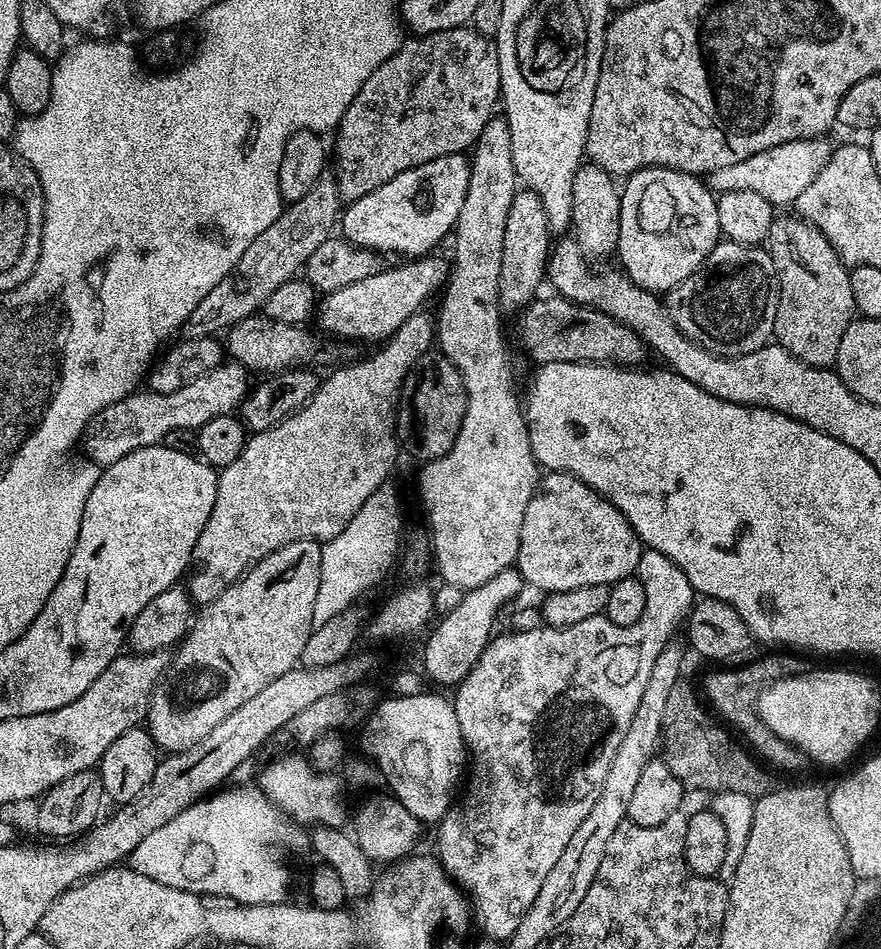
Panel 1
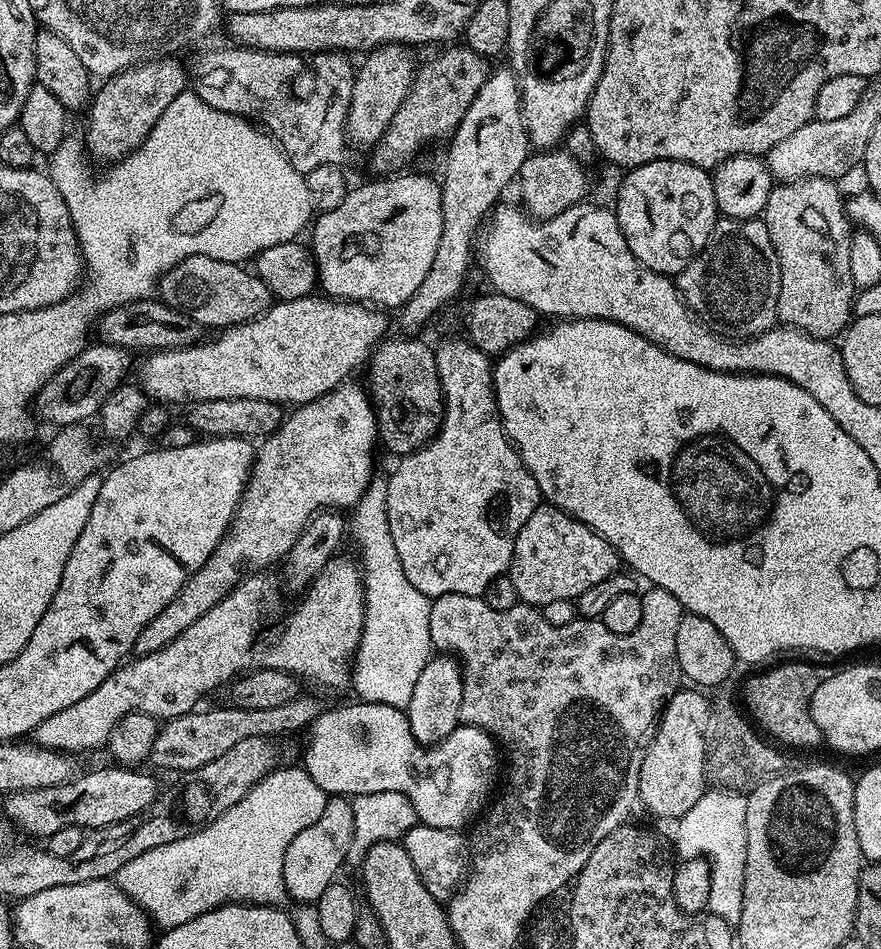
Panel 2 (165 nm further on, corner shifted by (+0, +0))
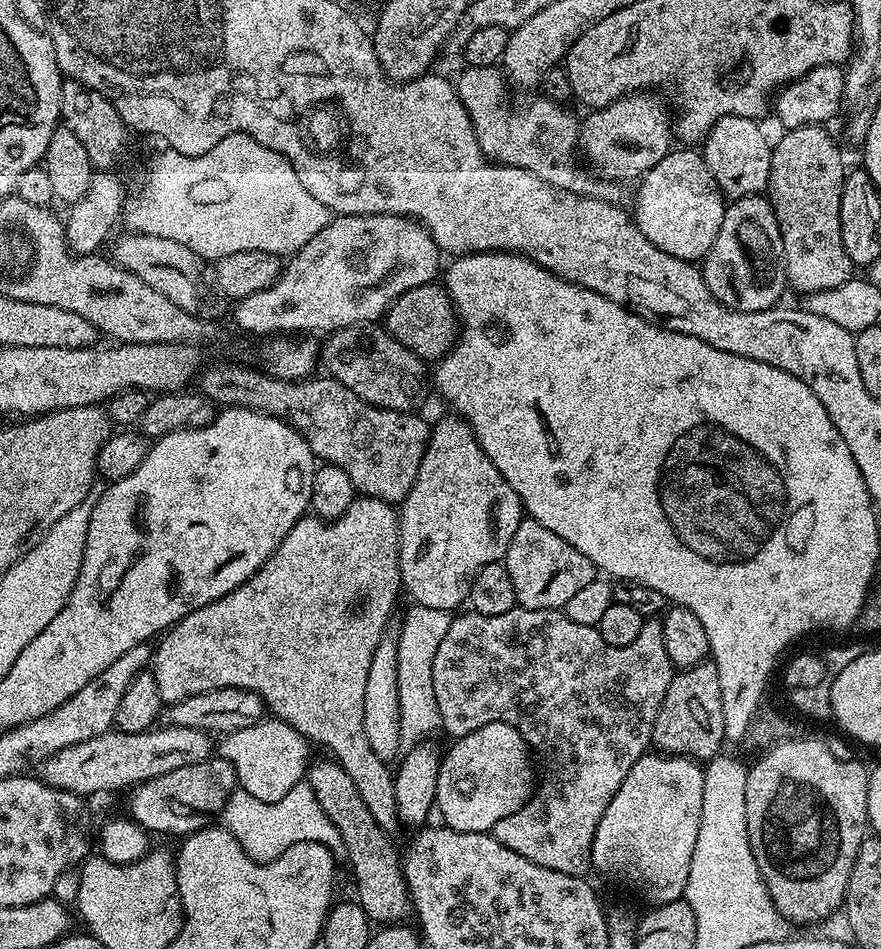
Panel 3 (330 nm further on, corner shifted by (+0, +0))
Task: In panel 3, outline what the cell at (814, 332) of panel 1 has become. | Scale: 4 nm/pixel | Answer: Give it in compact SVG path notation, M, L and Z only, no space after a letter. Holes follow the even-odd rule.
M807 124L787 129L780 141L772 144L770 158L770 178L766 195L772 201L772 209L778 218L784 247L784 271L789 285L792 284L800 294L830 290L842 286L842 282L853 279L854 265L846 246L842 246L842 186L846 175L840 148L832 141L829 129L822 124Z

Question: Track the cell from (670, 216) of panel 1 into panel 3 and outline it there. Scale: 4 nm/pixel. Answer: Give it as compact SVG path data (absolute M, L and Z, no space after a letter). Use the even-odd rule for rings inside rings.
M673 150L658 162L645 176L638 181L640 189L636 192L636 212L634 219L638 230L658 246L658 250L666 250L674 258L682 258L689 262L703 261L704 255L714 246L714 238L718 238L718 226L722 226L726 197L720 187L714 182L710 170L706 166L703 155L696 150Z

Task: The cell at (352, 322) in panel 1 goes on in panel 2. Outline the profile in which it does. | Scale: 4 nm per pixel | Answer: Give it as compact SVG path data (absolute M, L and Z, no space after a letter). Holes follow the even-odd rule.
M313 294L306 298L298 298L297 300L282 300L273 303L268 311L263 312L258 318L247 320L244 324L233 324L231 328L223 329L213 340L205 339L198 344L191 344L185 348L165 348L163 350L153 351L144 360L144 365L140 368L139 383L142 385L149 397L156 402L168 402L164 400L173 400L174 403L180 404L183 400L187 402L195 402L198 400L213 400L214 398L230 398L237 400L238 398L262 398L263 400L274 400L281 406L299 406L309 404L312 400L316 400L322 394L326 394L331 388L337 388L340 384L345 383L349 379L348 376L360 363L367 361L371 357L377 344L385 339L384 331L388 328L388 320L383 311L375 306L369 306L364 302L354 300L338 300L329 298L324 294Z

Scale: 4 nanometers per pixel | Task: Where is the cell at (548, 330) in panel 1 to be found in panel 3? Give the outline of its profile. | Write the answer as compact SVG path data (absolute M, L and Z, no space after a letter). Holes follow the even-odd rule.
M439 283L414 286L414 290L406 290L396 301L388 307L382 317L383 327L406 350L418 354L418 358L425 362L439 362L447 352L452 351L453 344L458 339L458 317L456 305L448 297L447 291Z

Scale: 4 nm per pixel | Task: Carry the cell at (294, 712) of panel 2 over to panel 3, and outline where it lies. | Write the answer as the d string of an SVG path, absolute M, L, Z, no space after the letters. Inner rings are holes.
M169 724L163 727L144 732L113 730L98 734L98 738L86 738L86 742L66 746L66 750L58 750L58 754L47 756L40 761L39 779L58 790L91 798L99 792L123 793L142 781L161 777L162 774L178 770L181 766L207 760L213 753L214 742L212 744L213 739L209 733L193 727L174 727Z

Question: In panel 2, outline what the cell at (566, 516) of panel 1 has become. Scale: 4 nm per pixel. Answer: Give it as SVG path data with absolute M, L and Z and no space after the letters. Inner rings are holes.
M544 502L534 510L534 514L530 514L530 518L526 518L526 526L518 530L512 565L509 566L506 575L514 584L518 601L541 606L558 599L575 601L576 596L582 594L582 590L590 590L594 582L602 582L617 575L619 568L616 567L621 567L621 564L619 551L612 548L610 542L606 542L606 538L599 536L590 525L578 522L560 508Z

